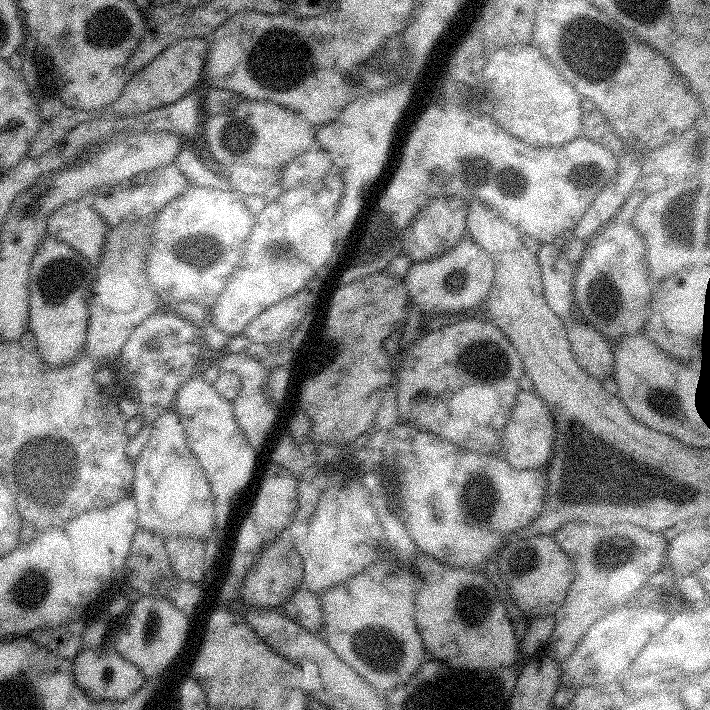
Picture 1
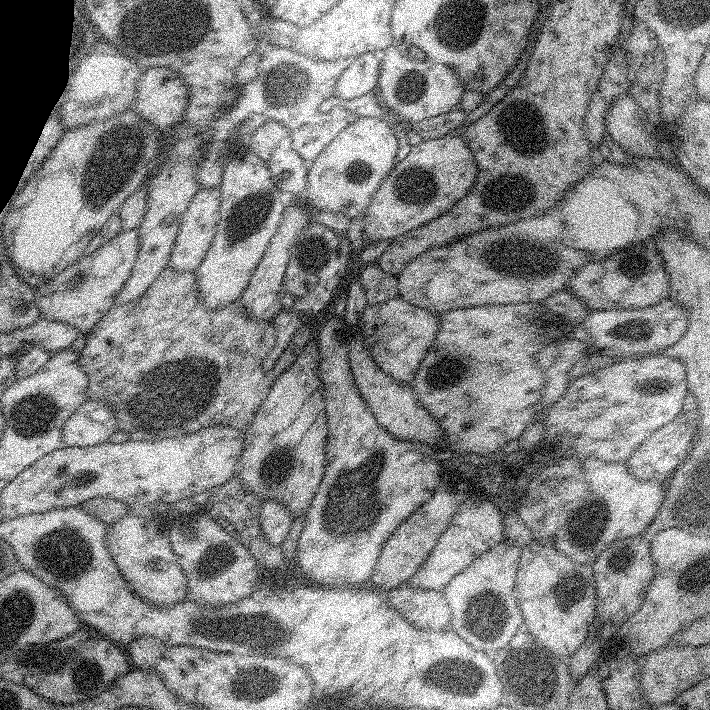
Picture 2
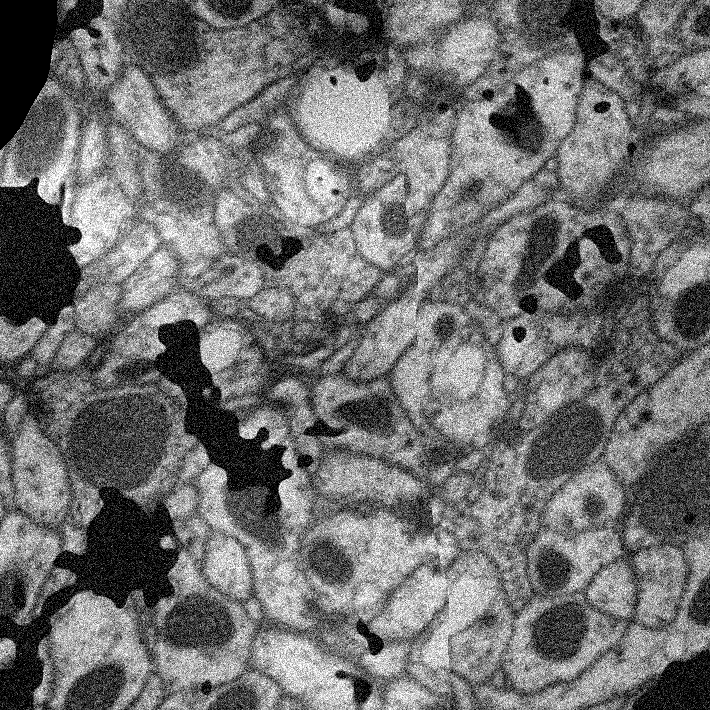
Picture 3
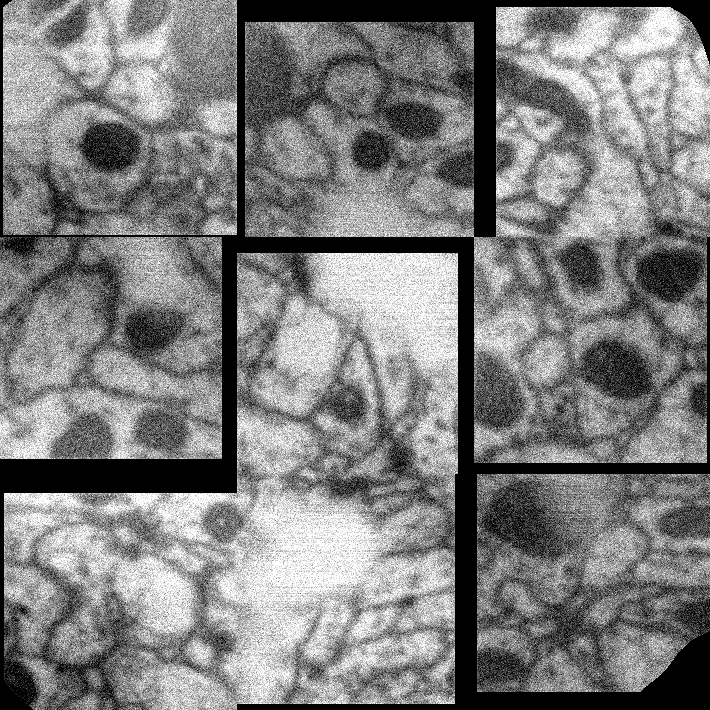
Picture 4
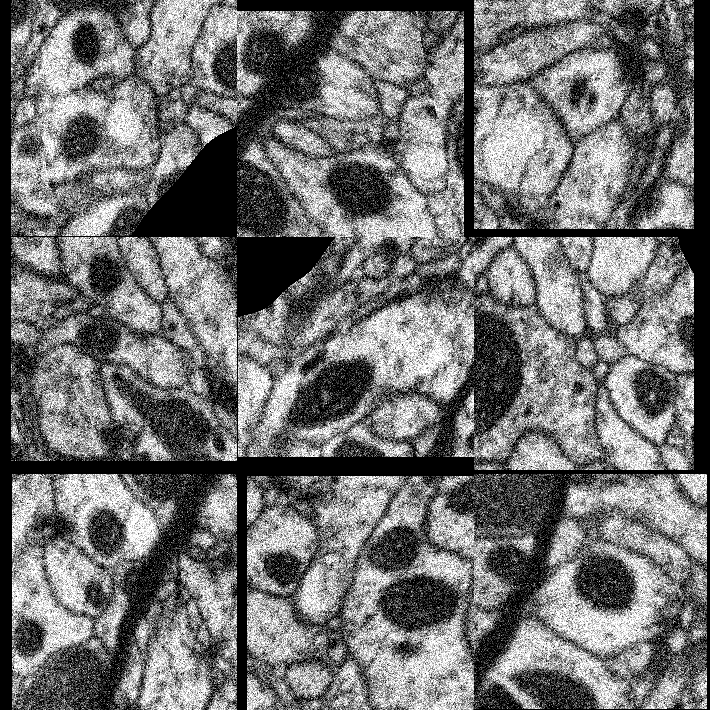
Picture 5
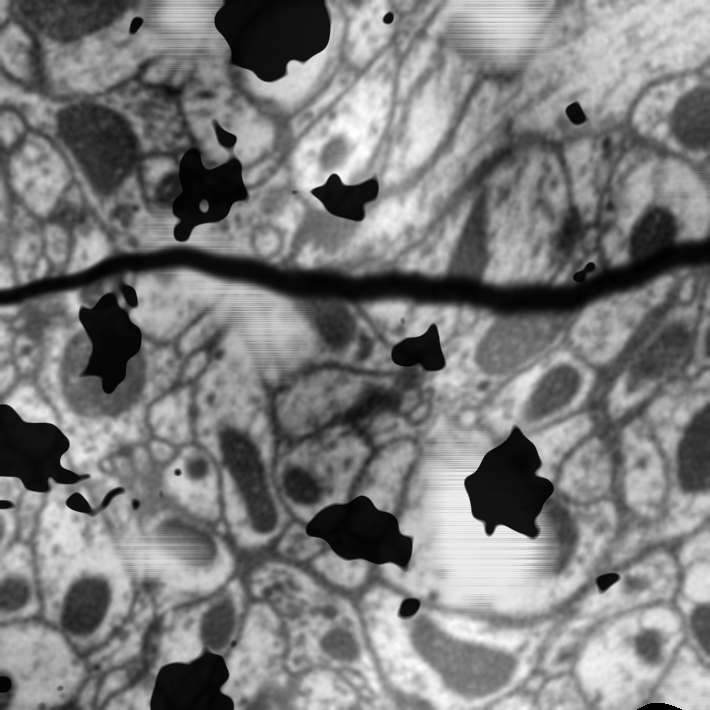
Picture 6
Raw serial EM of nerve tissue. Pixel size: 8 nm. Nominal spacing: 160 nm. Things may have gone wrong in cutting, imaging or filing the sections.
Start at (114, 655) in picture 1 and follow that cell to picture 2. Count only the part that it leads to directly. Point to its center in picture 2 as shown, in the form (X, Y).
(152, 572)

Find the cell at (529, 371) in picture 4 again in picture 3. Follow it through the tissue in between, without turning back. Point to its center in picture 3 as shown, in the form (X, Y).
(225, 565)

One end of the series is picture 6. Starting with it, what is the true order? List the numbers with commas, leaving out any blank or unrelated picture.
6, 3, 4, 5, 2, 1

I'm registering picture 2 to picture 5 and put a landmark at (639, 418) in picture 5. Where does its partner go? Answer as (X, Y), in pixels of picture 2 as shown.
(111, 270)

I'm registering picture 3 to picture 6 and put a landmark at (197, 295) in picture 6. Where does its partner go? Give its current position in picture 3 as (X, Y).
(227, 395)

